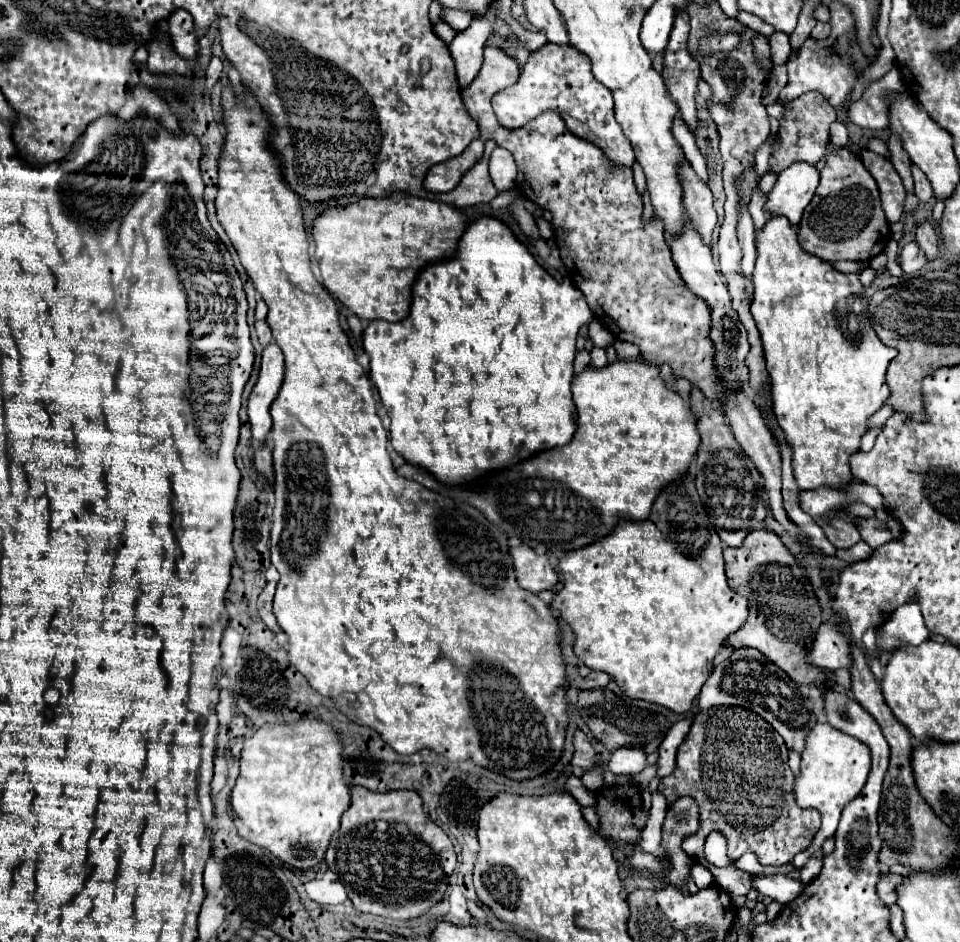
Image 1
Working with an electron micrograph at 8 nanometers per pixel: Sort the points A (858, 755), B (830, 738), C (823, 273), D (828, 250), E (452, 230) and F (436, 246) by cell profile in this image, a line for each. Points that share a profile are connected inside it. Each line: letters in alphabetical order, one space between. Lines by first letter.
A B
C
D
E F

